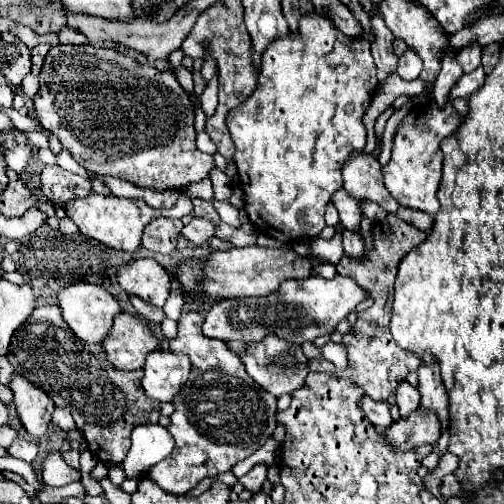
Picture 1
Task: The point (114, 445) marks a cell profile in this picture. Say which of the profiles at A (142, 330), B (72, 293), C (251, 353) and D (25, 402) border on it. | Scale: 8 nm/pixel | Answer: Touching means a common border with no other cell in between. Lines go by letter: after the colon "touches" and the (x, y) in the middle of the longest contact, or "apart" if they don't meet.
A: touches (114, 365)
B: touches (73, 330)
C: apart
D: touches (36, 385)

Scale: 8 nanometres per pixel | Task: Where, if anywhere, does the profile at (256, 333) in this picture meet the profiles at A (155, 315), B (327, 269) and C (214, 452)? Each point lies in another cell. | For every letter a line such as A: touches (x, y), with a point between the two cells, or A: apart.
A: apart
B: touches (325, 277)
C: touches (207, 336)

